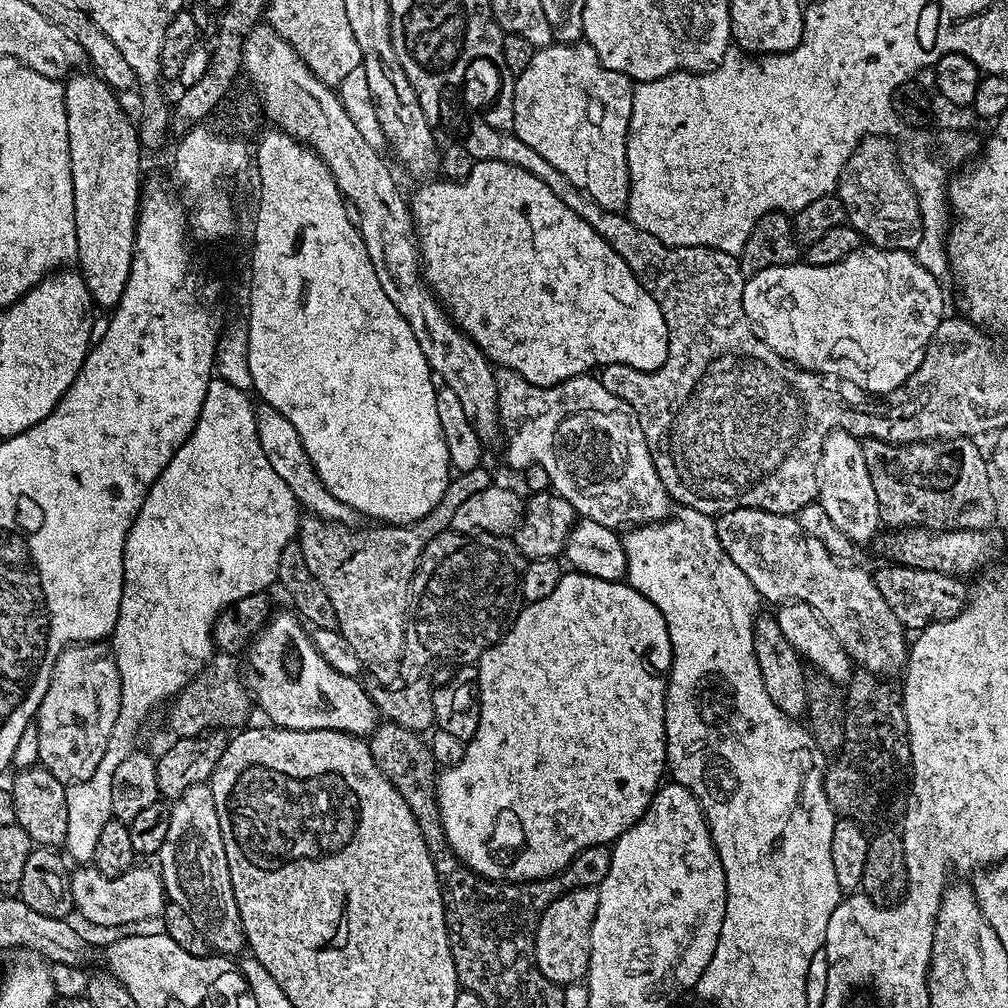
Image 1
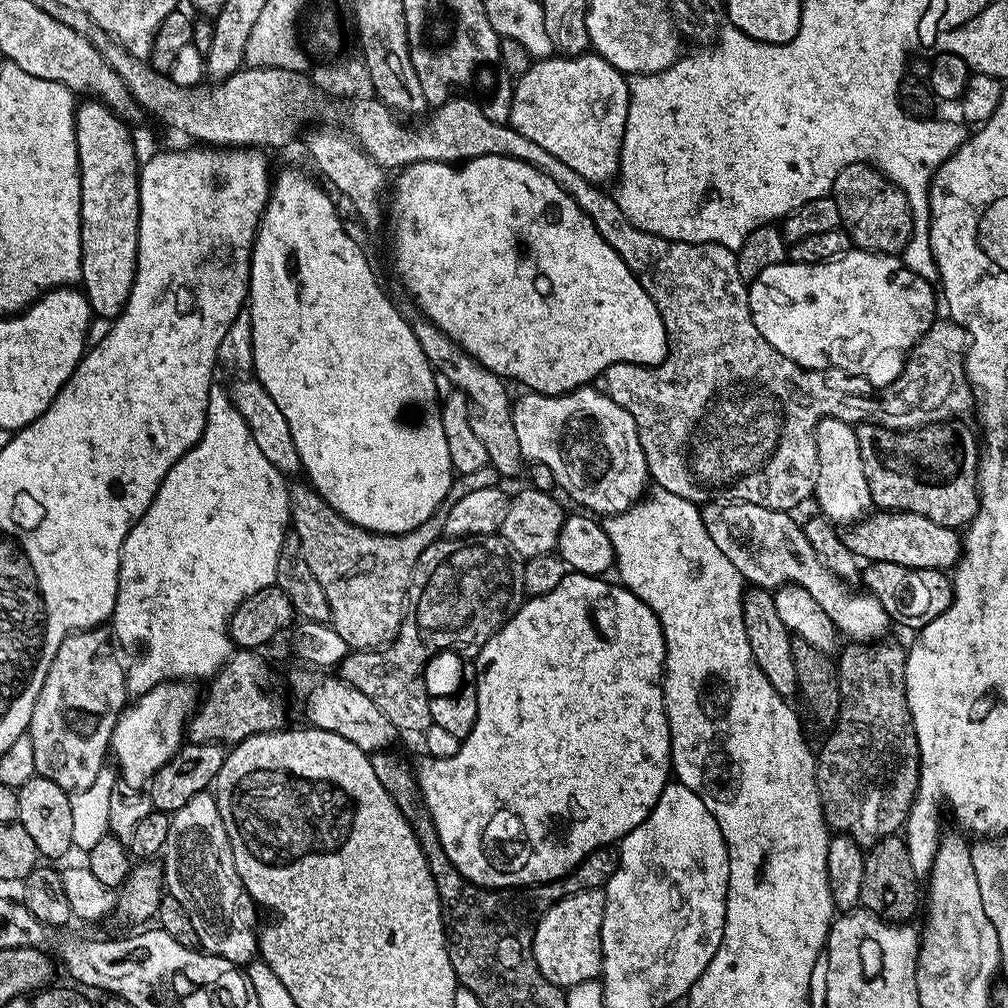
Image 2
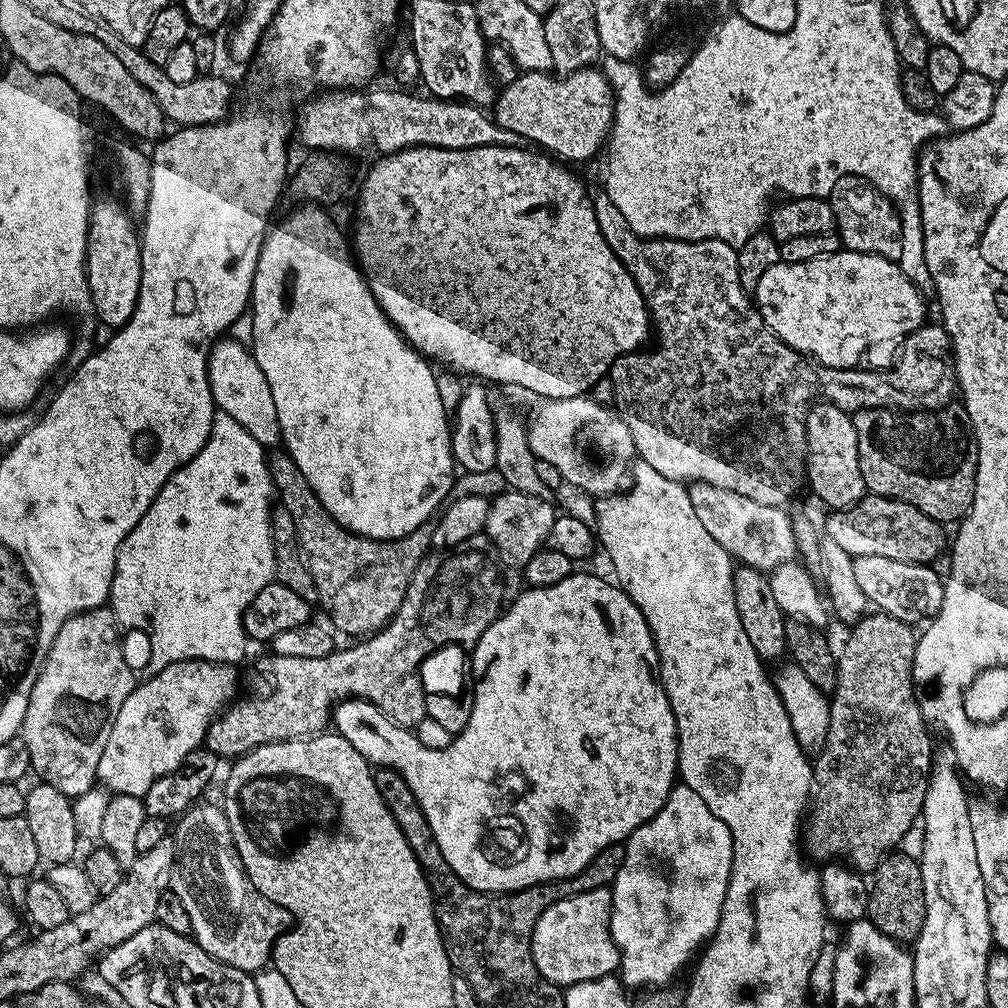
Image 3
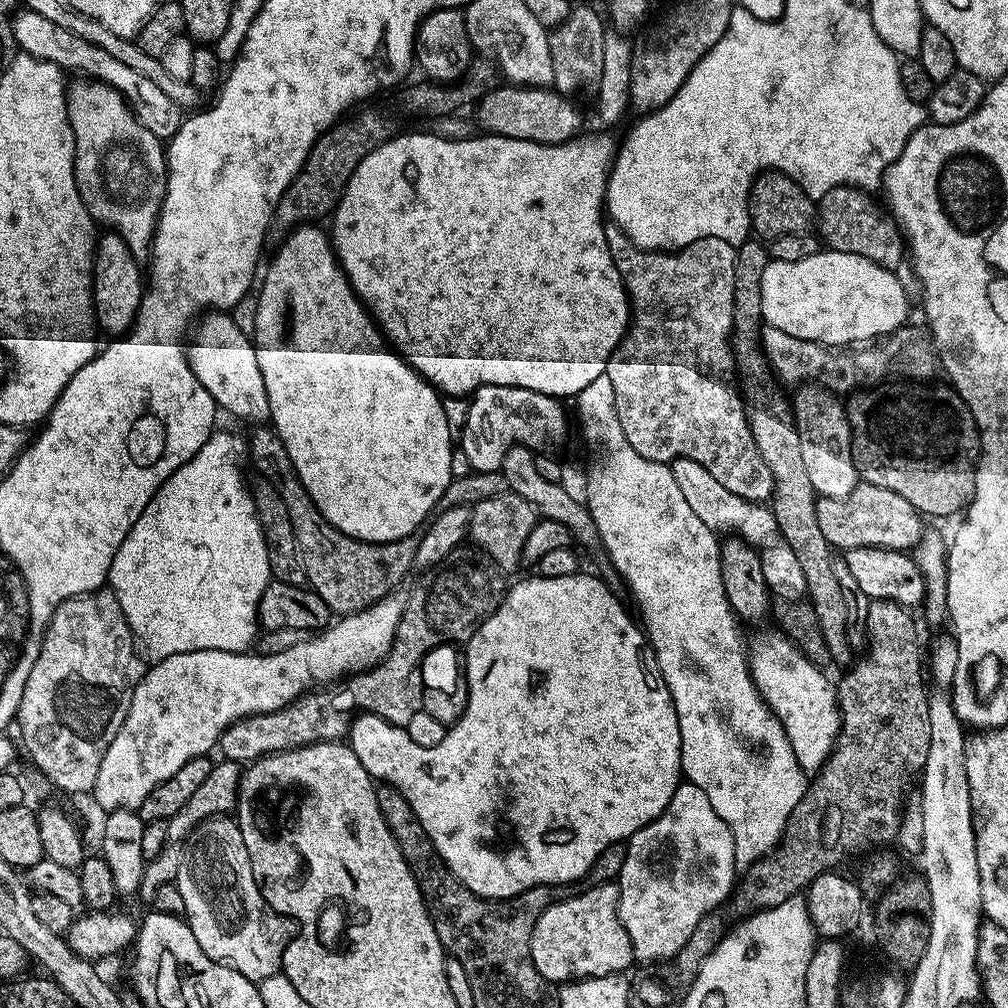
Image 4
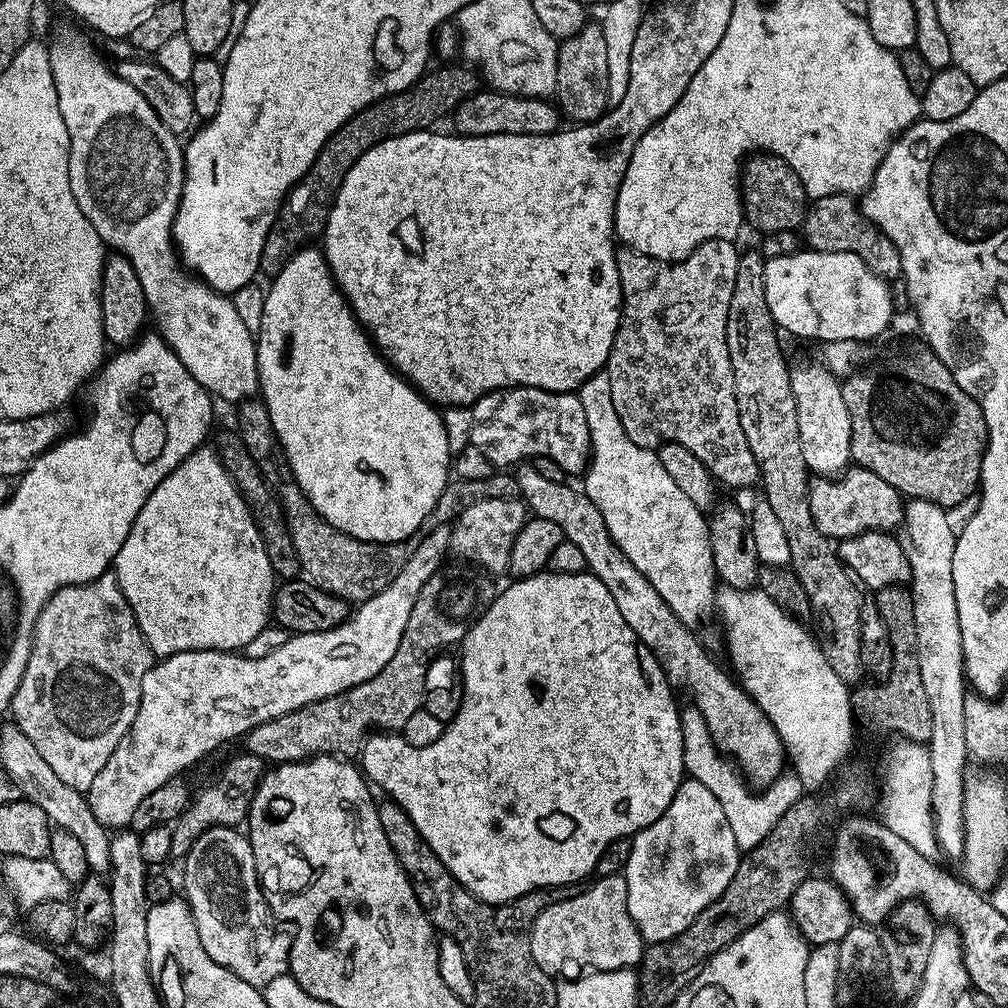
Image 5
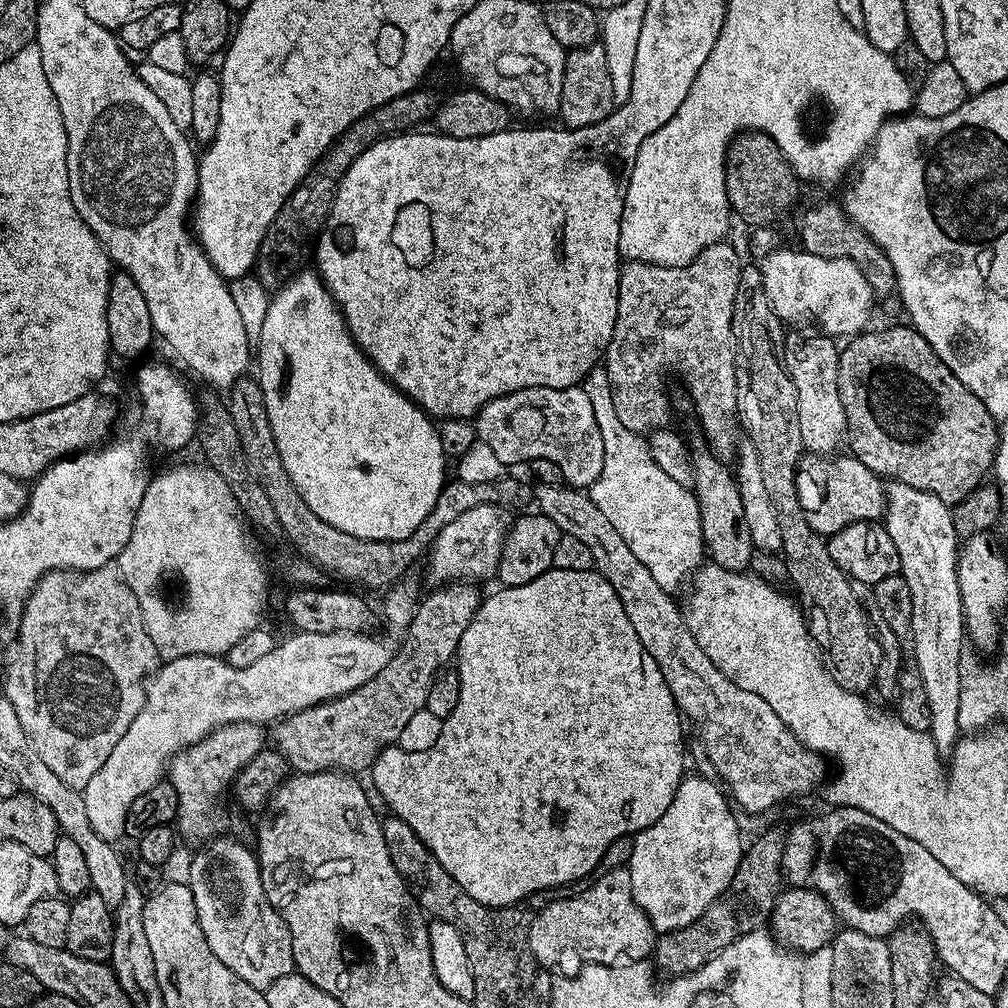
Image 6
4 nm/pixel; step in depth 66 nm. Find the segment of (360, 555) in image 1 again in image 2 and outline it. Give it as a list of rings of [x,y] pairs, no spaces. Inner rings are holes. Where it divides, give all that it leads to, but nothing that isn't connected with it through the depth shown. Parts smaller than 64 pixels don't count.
[[[491,466],[473,470],[471,474],[457,475],[438,510],[434,510],[422,526],[414,526],[414,530],[402,534],[382,534],[359,528],[337,514],[311,484],[289,483],[291,531],[298,534],[306,566],[310,566],[310,574],[318,578],[318,586],[322,586],[322,594],[326,594],[326,602],[330,602],[332,628],[342,634],[342,642],[346,642],[349,649],[380,650],[396,639],[404,620],[408,588],[418,558],[426,546],[444,536],[450,506],[455,506],[464,495],[474,490],[497,487],[501,480],[500,473]]]

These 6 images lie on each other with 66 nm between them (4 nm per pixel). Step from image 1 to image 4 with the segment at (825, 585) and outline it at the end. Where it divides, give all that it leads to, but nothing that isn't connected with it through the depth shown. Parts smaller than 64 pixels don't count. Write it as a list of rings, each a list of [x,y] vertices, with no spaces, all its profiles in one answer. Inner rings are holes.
[[[679,456],[672,461],[670,467],[674,482],[678,482],[678,490],[682,490],[687,504],[693,508],[694,514],[698,514],[698,518],[702,518],[702,522],[706,522],[706,526],[710,526],[712,532],[735,534],[760,550],[777,539],[778,529],[771,507],[744,500],[738,494],[730,494],[730,490],[726,490],[726,486],[722,486],[722,482],[718,482],[718,478],[706,470],[706,466],[698,466],[698,462],[690,458]]]

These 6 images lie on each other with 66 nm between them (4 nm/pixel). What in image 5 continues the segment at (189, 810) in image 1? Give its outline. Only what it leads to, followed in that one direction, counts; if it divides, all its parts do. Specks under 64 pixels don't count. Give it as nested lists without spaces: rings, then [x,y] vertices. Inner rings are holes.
[[[213,826],[192,841],[190,850],[183,856],[184,893],[194,922],[198,926],[198,938],[202,938],[202,946],[206,946],[206,954],[218,962],[218,966],[226,966],[242,982],[250,982],[250,986],[263,990],[274,978],[288,972],[288,959],[292,949],[291,931],[283,932],[279,928],[278,917],[270,910],[260,888],[260,879],[256,873],[254,850],[250,846],[247,835],[236,828]]]

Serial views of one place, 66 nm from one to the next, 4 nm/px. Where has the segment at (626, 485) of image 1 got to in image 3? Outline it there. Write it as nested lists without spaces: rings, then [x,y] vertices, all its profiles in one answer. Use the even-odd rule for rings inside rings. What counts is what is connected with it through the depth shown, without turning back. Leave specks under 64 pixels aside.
[[[587,395],[561,400],[544,400],[541,405],[541,408],[533,414],[532,421],[529,419],[526,424],[528,445],[536,455],[536,459],[551,462],[558,469],[558,474],[562,474],[565,485],[573,484],[574,487],[589,492],[592,498],[614,496],[617,492],[625,491],[637,454],[634,438],[623,416],[607,403],[589,398]]]

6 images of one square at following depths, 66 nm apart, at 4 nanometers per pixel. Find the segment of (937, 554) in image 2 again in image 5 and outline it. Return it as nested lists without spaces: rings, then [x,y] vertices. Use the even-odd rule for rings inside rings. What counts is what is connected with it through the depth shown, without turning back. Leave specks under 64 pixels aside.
[[[852,466],[835,479],[813,475],[808,482],[810,514],[814,514],[814,526],[833,542],[856,536],[860,532],[891,533],[899,529],[904,518],[905,501],[900,492],[870,470]]]

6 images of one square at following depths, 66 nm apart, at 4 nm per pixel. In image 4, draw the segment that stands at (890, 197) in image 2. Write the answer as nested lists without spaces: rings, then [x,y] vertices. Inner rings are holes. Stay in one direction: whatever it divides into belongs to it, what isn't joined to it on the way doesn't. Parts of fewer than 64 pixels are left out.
[[[843,184],[830,190],[818,201],[818,235],[831,251],[858,254],[870,262],[878,262],[878,266],[895,269],[906,260],[906,241],[895,220],[883,207],[880,208],[871,200],[869,193],[863,188],[854,188],[851,184]]]

